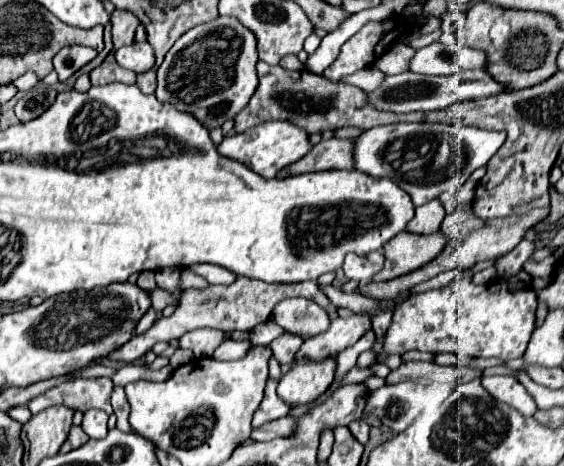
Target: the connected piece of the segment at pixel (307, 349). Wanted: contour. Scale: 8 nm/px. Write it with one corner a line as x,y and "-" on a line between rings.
356,312
348,318
336,318
330,322
324,334
316,334
304,340
296,358
308,356
314,360
336,356
340,350
356,344
372,328
372,316

